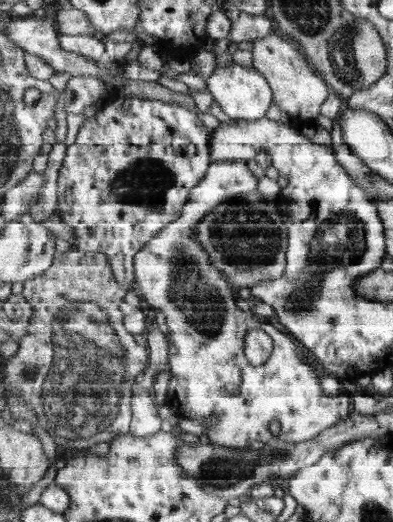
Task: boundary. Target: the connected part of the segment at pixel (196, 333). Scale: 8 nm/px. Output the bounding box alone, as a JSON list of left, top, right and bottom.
[134,160,353,448]

